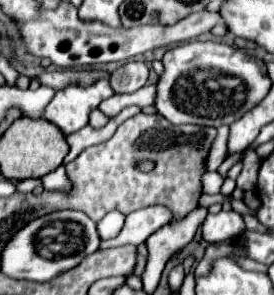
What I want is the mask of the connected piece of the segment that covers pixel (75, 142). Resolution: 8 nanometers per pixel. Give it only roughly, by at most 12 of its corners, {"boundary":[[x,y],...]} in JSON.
{"boundary":[[125,107],[103,129],[87,125],[67,135],[71,151],[65,163],[83,149],[105,141],[121,121],[137,115],[139,107]]}

